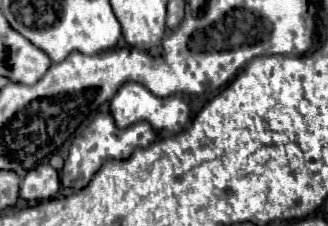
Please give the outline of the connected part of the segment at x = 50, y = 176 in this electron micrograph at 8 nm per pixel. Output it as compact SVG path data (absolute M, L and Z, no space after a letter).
M38 164L34 170L28 170L22 180L20 196L24 200L48 200L58 192L58 186L58 172L50 164Z

